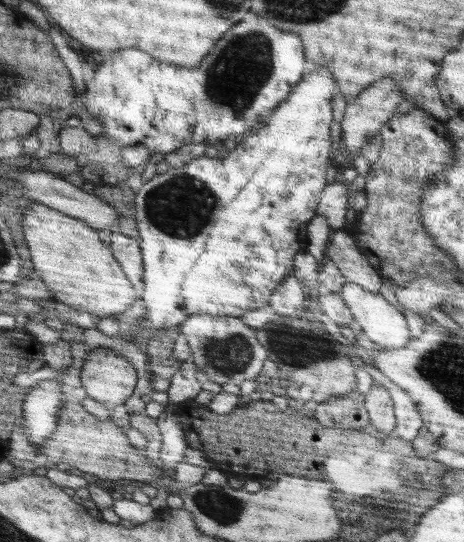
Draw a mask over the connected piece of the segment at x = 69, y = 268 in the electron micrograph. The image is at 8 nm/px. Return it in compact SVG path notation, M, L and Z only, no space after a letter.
M34 203L23 210L20 224L36 275L55 301L78 311L110 317L130 308L138 298L127 274L112 258L110 247L98 238L98 231L87 221L48 208L48 205Z

